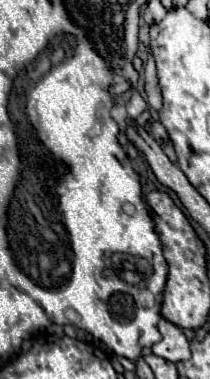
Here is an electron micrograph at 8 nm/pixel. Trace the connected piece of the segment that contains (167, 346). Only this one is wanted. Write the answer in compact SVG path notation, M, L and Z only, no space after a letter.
M167 319L159 321L159 331L163 335L163 339L159 343L151 345L151 351L167 361L179 363L183 359L191 359L191 351L189 351L189 341L183 333L181 327L173 325Z

